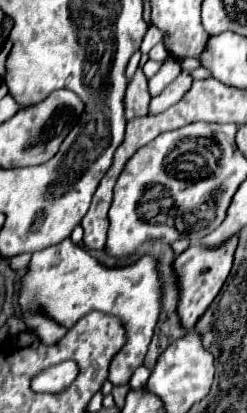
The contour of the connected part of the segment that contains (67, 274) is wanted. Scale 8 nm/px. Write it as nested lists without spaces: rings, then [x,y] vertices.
[[[64,239],[62,243],[36,251],[32,255],[28,271],[22,277],[18,303],[20,307],[26,307],[26,311],[30,307],[42,307],[42,311],[46,311],[50,319],[56,319],[56,323],[62,323],[62,327],[66,329],[70,329],[78,319],[82,319],[90,311],[102,311],[106,315],[118,317],[126,329],[126,343],[114,355],[108,369],[108,379],[114,385],[122,385],[142,365],[148,343],[152,339],[154,325],[158,321],[158,273],[150,257],[142,257],[140,261],[128,267],[106,269],[80,245],[74,245],[70,239]]]

